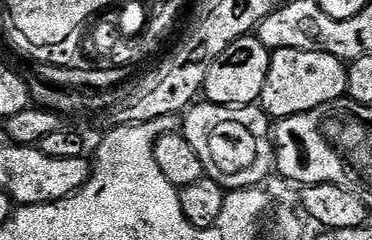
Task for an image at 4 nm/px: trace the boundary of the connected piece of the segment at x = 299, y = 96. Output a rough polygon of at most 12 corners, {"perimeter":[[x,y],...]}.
{"perimeter":[[276,50],[259,104],[285,120],[340,100],[346,61]]}

